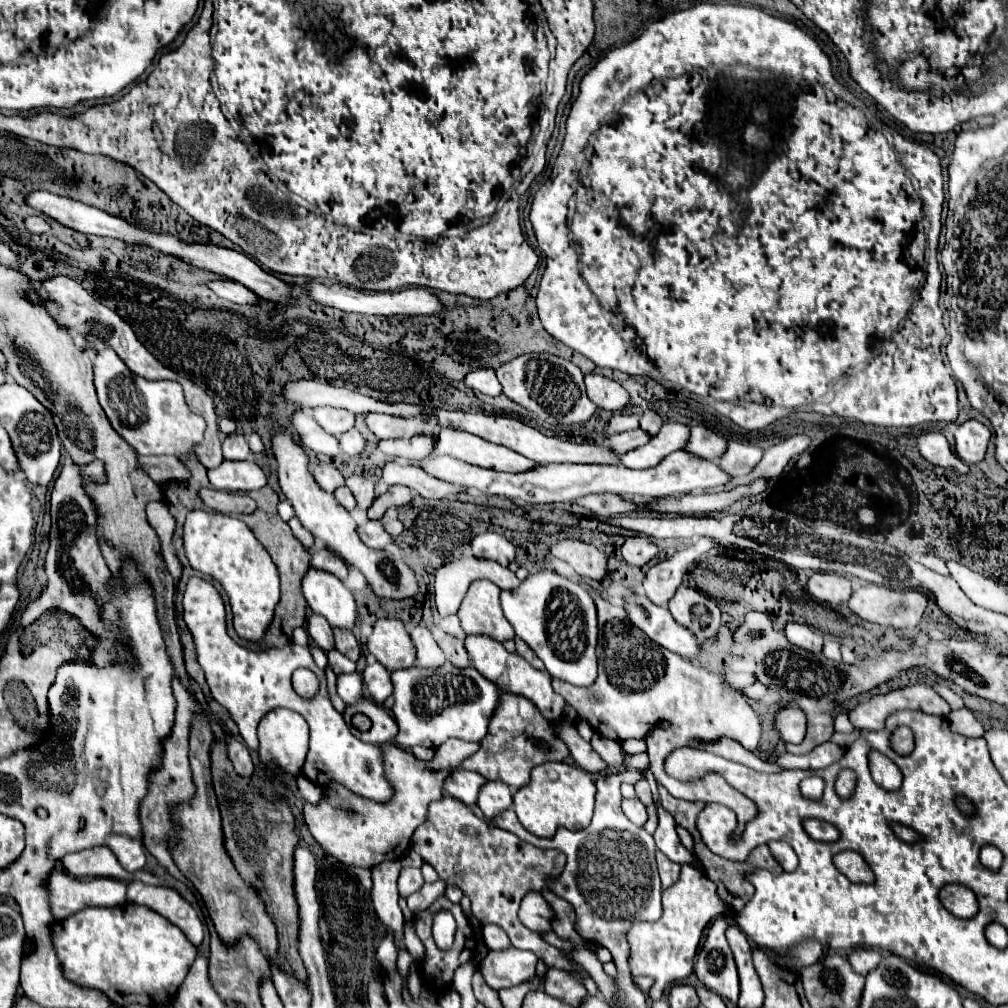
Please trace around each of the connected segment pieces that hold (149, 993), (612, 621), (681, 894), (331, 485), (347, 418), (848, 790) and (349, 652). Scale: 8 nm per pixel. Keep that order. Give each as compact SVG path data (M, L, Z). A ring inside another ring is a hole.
M123 904L115 908L85 908L53 926L53 944L63 966L65 976L83 988L95 988L109 996L111 1002L127 1006L139 1002L143 1006L169 1004L185 980L191 960L195 960L195 946L185 940L183 932L169 920L161 918L145 906Z
M593 592L593 598L595 598L595 606L597 606L597 616L599 616L599 644L597 644L599 676L597 676L595 684L587 686L587 688L579 688L579 686L573 686L569 682L553 678L551 680L553 690L557 694L561 694L565 698L565 702L571 708L575 708L581 718L587 718L591 722L591 726L601 736L605 736L609 740L615 740L615 742L623 742L623 740L629 740L629 738L643 740L649 734L645 740L647 740L647 746L649 746L651 770L655 774L655 780L659 784L663 784L669 790L671 796L677 796L677 798L683 798L683 800L701 800L701 802L719 802L719 804L725 804L725 806L729 806L737 814L739 824L745 824L745 822L753 820L753 816L757 816L757 806L753 806L753 802L745 794L733 790L720 775L711 772L711 774L705 774L705 778L701 778L701 780L681 782L681 780L669 778L669 774L663 768L665 758L673 750L677 750L681 746L685 748L685 744L689 744L691 740L715 742L719 738L731 738L731 740L739 742L743 748L755 752L757 744L759 744L759 736L761 736L761 722L759 722L757 714L753 712L753 708L747 704L747 700L741 696L739 690L727 688L721 682L719 676L713 676L707 670L703 670L703 668L691 664L689 660L681 658L679 654L673 654L669 650L657 646L655 642L651 642L639 628L631 626L625 620L623 606L615 606L615 604L603 600L599 596L599 592ZM663 720L671 722L671 728L665 730L665 728L657 726Z
M681 864L679 880L663 890L663 916L657 922L637 922L627 932L627 942L631 946L631 970L633 974L655 978L655 984L649 990L653 1000L659 1000L665 986L669 986L673 980L687 978L693 972L693 960L705 926L713 918L727 912L729 906L719 900L715 884L699 868Z
M311 462L311 472L313 472L313 476L315 476L315 480L319 482L319 486L325 490L325 492L333 492L335 488L339 488L339 486L343 486L345 484L345 478L343 478L343 474L335 468L335 466L331 466L329 462Z
M331 406L313 408L313 416L321 424L323 430L327 430L329 434L335 434L335 436L341 436L343 432L351 430L355 424L355 414L351 414L349 410L343 410L343 408L331 408Z
M841 770L835 782L835 792L839 798L851 798L855 792L855 772L853 770Z
M335 628L333 634L335 634L335 648L337 648L343 656L347 656L349 660L357 662L361 650L359 650L359 642L357 642L357 638L353 636L353 632L351 632L351 630L345 632L343 628Z

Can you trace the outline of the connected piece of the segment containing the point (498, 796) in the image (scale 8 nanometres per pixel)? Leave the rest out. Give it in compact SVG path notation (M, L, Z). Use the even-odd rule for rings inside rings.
M489 782L479 792L479 808L483 810L487 820L497 818L501 812L511 808L513 794L505 782Z

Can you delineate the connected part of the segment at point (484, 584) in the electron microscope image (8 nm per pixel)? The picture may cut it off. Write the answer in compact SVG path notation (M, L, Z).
M475 580L457 612L465 634L487 634L499 642L513 640L515 632L503 616L499 588L489 580Z

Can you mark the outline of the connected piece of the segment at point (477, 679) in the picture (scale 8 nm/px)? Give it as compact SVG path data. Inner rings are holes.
M445 662L441 668L405 668L391 674L395 692L393 716L399 726L395 742L399 748L413 746L441 746L453 734L483 734L483 736L455 736L467 742L481 742L487 734L489 720L499 702L499 690L485 680L473 666L455 668Z

